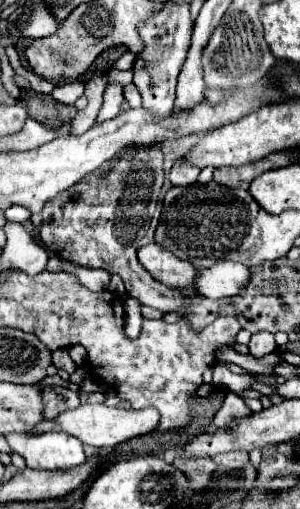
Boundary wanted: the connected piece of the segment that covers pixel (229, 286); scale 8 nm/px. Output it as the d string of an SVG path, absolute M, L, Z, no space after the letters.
M216 262L210 268L198 270L194 278L194 288L200 296L210 300L230 298L238 294L250 280L250 270L234 262Z

